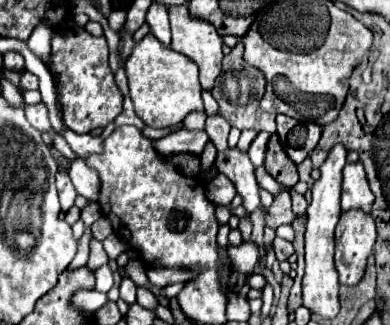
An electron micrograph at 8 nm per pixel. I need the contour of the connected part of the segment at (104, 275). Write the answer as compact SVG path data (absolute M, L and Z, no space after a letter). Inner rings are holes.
M102 265L100 269L96 269L96 291L108 293L110 287L114 285L114 277L112 277L112 269L108 265Z

